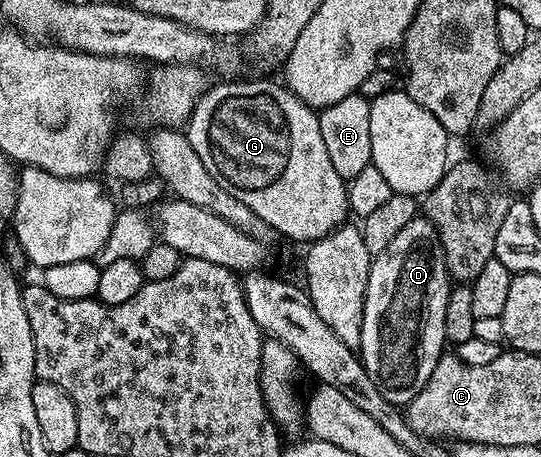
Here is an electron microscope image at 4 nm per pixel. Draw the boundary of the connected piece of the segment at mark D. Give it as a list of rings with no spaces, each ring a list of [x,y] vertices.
[[[424,215],[414,217],[412,223],[403,227],[400,235],[388,243],[385,251],[377,254],[370,262],[360,356],[362,365],[368,371],[372,383],[376,383],[380,395],[384,395],[384,399],[391,401],[395,407],[405,407],[420,392],[424,383],[428,383],[428,375],[432,375],[432,367],[436,367],[443,355],[447,344],[444,315],[451,288],[452,278],[446,269],[440,235]]]

